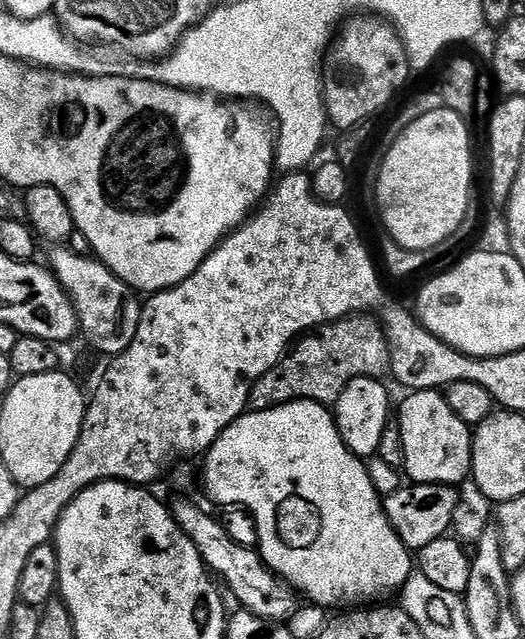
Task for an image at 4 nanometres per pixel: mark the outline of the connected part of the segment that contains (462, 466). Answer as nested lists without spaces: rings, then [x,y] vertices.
[[[412,391],[405,396],[402,408],[397,408],[396,422],[400,433],[404,437],[404,468],[405,474],[411,475],[414,483],[441,483],[443,485],[459,485],[471,478],[472,472],[472,428],[467,423],[460,421],[456,413],[452,413],[452,405],[448,405],[445,394],[436,391]]]

